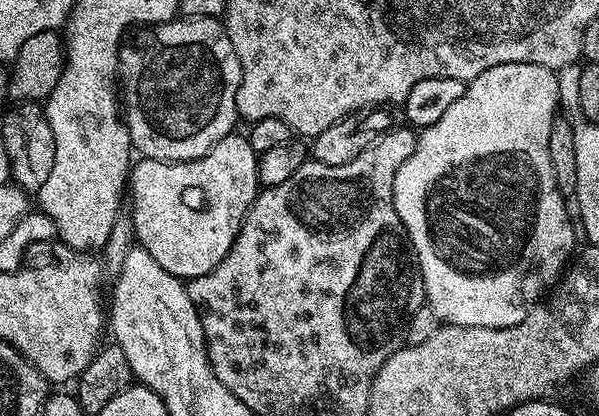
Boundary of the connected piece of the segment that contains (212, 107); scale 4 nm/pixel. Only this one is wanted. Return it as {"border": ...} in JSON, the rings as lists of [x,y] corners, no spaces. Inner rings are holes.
{"border":[[[199,16],[193,18],[175,18],[169,20],[167,24],[156,24],[139,32],[142,33],[135,38],[134,44],[130,44],[130,42],[123,43],[122,47],[118,50],[118,63],[122,75],[120,80],[120,100],[124,105],[124,119],[133,151],[139,157],[148,160],[177,162],[200,158],[208,150],[212,150],[212,146],[216,146],[216,142],[220,142],[225,136],[231,135],[235,131],[234,123],[239,123],[240,120],[238,107],[236,106],[236,94],[242,81],[240,58],[236,58],[236,50],[228,38],[223,21],[212,16],[208,18],[200,18]]]}

